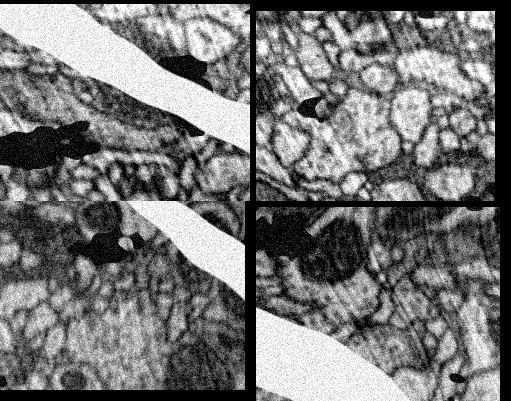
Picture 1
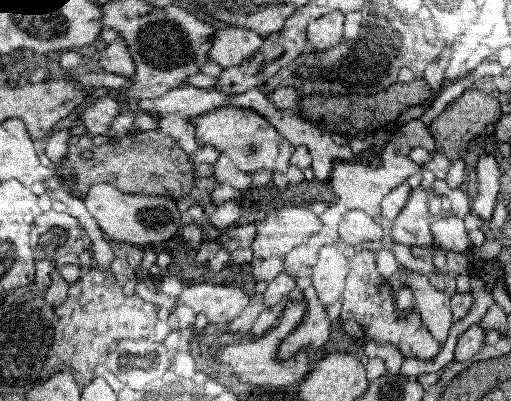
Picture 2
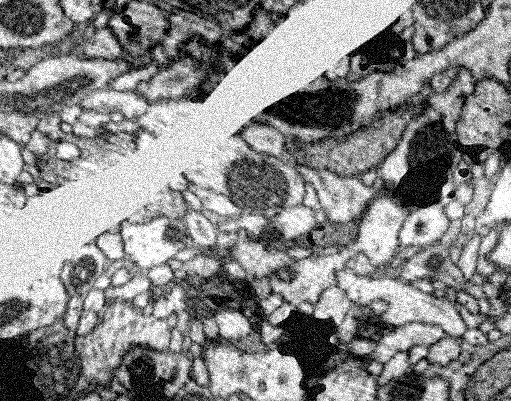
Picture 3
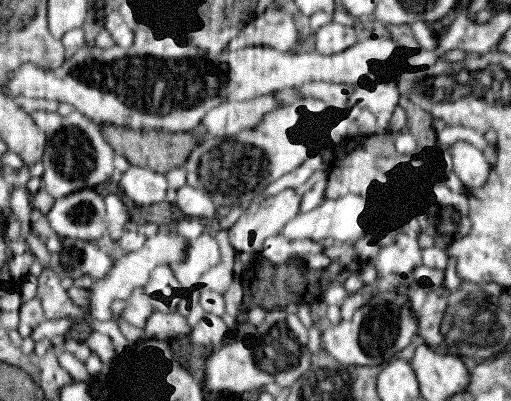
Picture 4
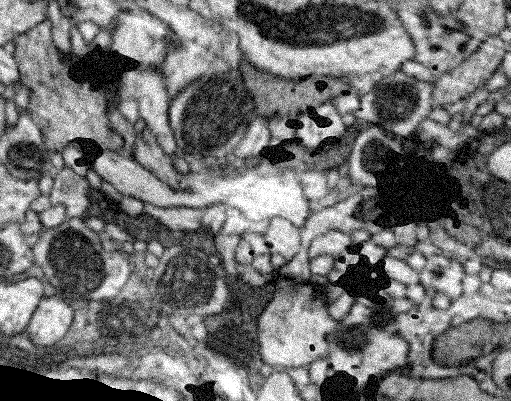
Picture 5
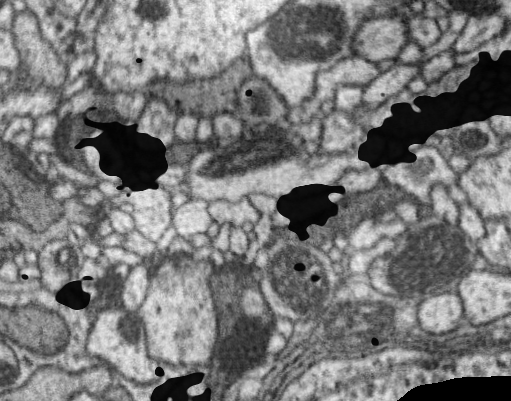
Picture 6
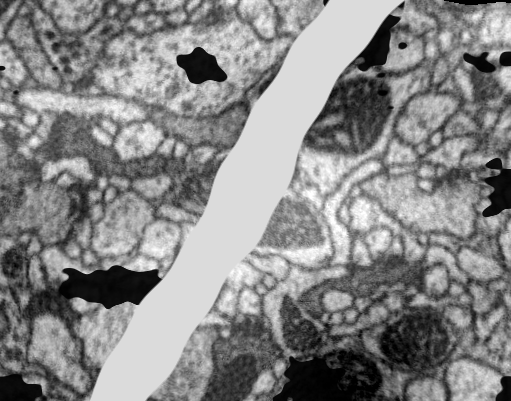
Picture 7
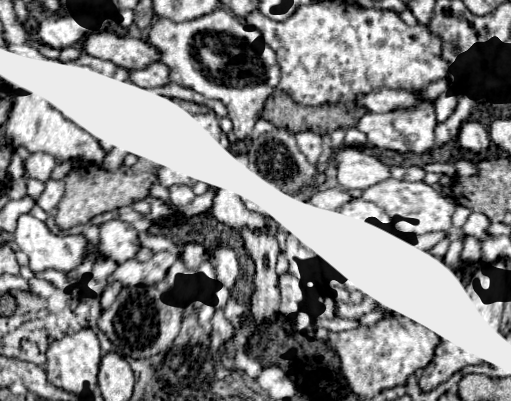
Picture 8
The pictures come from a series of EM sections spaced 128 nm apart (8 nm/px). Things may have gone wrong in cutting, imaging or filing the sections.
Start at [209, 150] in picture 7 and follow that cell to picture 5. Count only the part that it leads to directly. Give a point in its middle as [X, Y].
[255, 143]

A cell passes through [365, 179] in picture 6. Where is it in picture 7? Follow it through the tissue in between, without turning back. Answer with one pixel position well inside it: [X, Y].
[359, 259]

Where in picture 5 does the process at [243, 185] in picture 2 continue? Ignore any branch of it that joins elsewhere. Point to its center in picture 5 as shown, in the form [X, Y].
[152, 105]

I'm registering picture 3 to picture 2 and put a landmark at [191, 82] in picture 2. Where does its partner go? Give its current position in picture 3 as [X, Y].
[163, 80]

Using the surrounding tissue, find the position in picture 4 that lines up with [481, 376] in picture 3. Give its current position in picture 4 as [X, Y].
[36, 393]

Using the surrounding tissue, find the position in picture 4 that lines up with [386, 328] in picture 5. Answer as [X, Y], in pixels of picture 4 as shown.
[70, 371]

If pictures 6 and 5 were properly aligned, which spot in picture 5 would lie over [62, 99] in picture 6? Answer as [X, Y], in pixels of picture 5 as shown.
[431, 104]

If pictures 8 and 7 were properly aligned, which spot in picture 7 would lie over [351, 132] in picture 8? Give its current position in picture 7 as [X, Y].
[171, 141]

